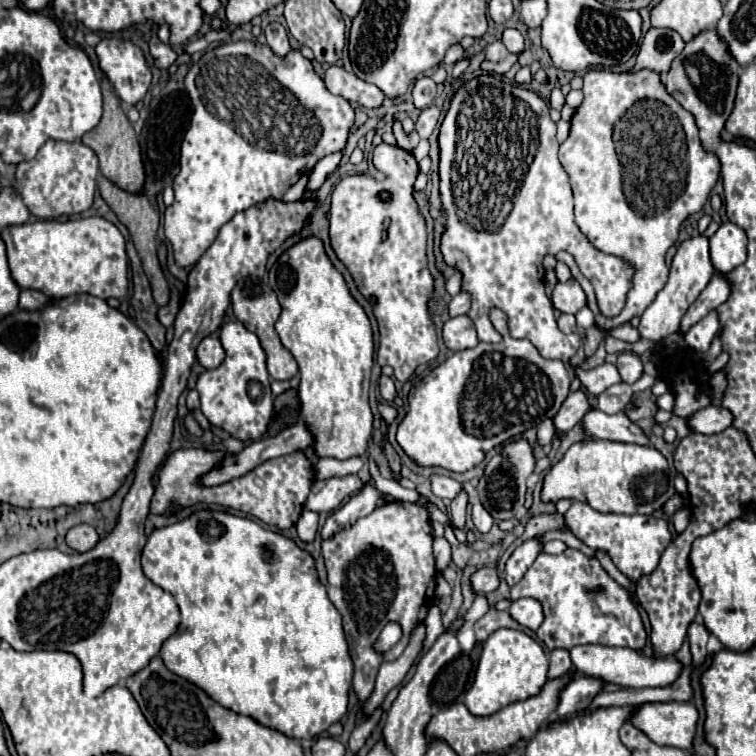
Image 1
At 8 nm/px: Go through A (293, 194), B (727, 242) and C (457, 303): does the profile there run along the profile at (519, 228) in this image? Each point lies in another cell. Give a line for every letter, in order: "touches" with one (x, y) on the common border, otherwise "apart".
A: apart
B: apart
C: touches (471, 298)

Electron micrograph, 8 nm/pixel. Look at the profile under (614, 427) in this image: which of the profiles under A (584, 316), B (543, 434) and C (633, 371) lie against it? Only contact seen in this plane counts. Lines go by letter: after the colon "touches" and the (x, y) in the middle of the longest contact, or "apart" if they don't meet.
A: apart
B: apart
C: apart

